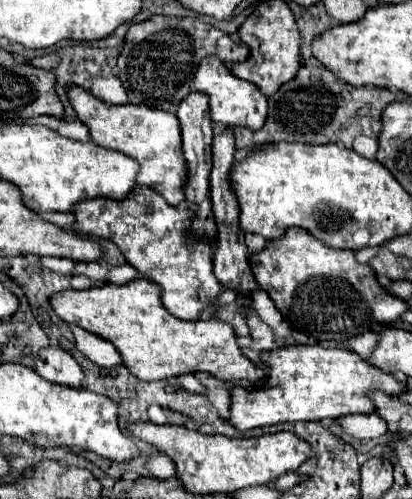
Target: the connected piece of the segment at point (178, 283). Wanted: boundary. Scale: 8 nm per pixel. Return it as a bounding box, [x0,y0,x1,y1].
[74,187,224,321]

